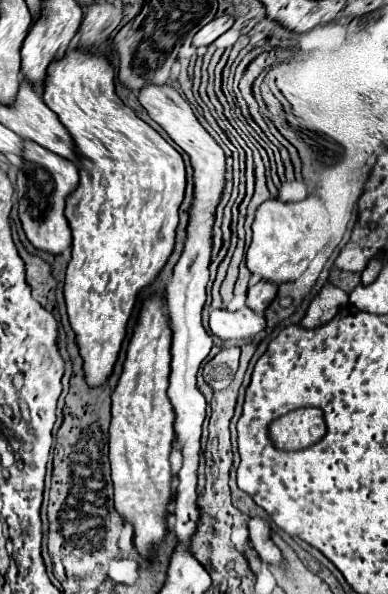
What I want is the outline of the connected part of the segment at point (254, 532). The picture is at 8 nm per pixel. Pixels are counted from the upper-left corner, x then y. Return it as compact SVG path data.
M262 517L250 519L250 543L252 543L252 547L256 549L256 553L260 555L262 561L278 565L282 561L282 553L278 547L274 547L270 533L272 533L270 521L266 521Z

